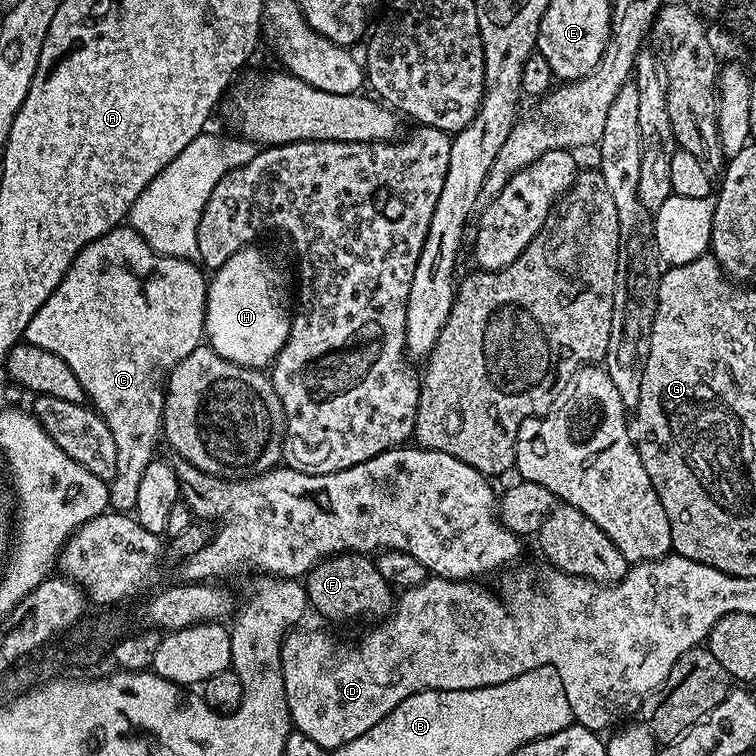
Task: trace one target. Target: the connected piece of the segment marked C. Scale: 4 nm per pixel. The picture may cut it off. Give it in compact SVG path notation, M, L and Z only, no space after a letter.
M117 226L110 229L106 234L102 234L94 242L90 242L77 254L60 285L52 291L50 298L46 298L46 302L36 311L34 318L30 318L30 322L24 331L23 339L27 343L38 346L42 350L50 350L50 354L58 354L58 358L62 358L74 370L74 376L78 378L87 399L94 405L95 411L103 416L106 426L110 426L110 430L114 434L114 446L118 450L118 462L116 463L114 478L108 484L108 502L113 511L127 513L135 511L138 486L142 483L142 473L146 471L148 463L157 455L156 442L160 442L162 438L166 374L184 361L194 349L201 347L202 337L205 335L204 307L208 304L208 280L203 274L205 275L199 263L156 252L144 241L142 234L138 234L130 226Z

